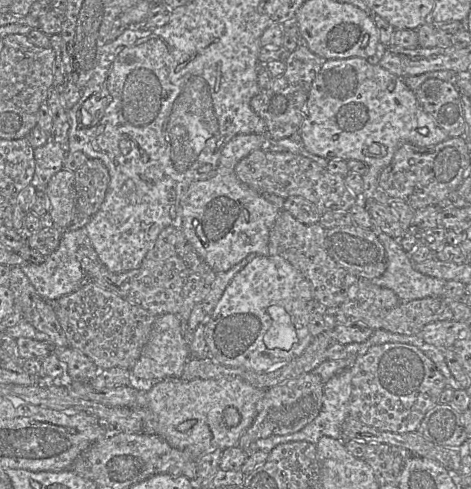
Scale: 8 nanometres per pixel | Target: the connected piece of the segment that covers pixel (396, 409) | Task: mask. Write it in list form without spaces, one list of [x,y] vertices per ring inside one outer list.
[[[385,343],[380,345],[375,345],[369,348],[369,350],[363,354],[359,355],[353,365],[351,366],[351,383],[352,390],[349,398],[349,414],[350,417],[381,431],[389,431],[393,433],[408,433],[416,432],[420,426],[426,413],[432,409],[437,403],[441,392],[447,387],[445,377],[436,368],[435,364],[418,348],[405,343]]]

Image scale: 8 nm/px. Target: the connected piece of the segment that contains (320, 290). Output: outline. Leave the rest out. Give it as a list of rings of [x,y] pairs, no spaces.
[[[280,210],[270,231],[268,253],[288,261],[310,283],[313,296],[322,306],[331,308],[347,300],[354,300],[359,278],[337,264],[326,248],[326,229],[320,224],[306,225],[288,211]]]

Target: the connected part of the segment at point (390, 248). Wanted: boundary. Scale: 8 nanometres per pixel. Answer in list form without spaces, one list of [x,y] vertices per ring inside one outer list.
[[[377,231],[377,237],[384,247],[387,267],[383,275],[371,280],[375,285],[393,290],[401,303],[440,295],[446,280],[415,270],[413,261],[397,239],[381,231]]]

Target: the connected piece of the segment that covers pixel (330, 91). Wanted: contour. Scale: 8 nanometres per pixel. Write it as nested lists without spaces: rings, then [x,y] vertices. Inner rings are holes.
[[[381,51],[373,57],[363,59],[351,57],[345,59],[328,59],[322,64],[321,70],[312,82],[308,99],[305,104],[305,118],[301,124],[297,138],[305,149],[327,160],[358,160],[367,166],[366,172],[361,175],[363,192],[358,200],[372,199],[378,188],[378,179],[381,171],[390,164],[396,150],[405,143],[418,147],[438,144],[449,136],[425,112],[418,103],[415,92],[403,82],[402,78],[390,73],[378,63]]]

